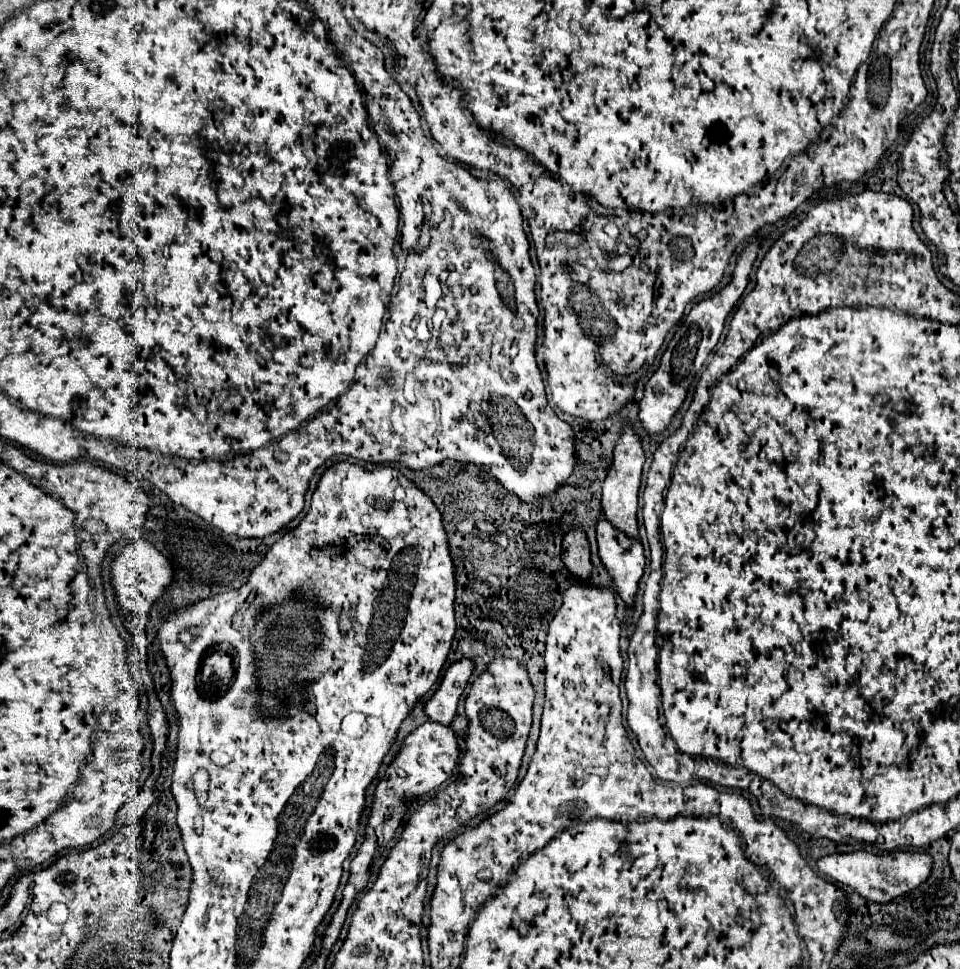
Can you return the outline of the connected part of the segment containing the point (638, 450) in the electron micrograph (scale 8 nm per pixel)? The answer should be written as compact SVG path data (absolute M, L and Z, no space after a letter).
M628 424L620 432L620 440L614 446L614 458L608 468L608 476L602 484L602 508L604 516L628 536L638 538L638 522L636 522L636 508L638 508L638 488L640 488L640 474L644 464L644 450L640 444L638 434Z

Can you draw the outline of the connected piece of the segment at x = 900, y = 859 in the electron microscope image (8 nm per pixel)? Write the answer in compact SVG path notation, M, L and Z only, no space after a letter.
M858 850L854 854L832 854L824 856L818 860L818 870L836 880L838 884L854 888L864 900L868 902L878 902L886 904L892 898L906 894L914 888L918 888L926 878L930 876L932 870L932 856L926 852L908 852L908 850L894 850L890 854L870 854L864 850Z

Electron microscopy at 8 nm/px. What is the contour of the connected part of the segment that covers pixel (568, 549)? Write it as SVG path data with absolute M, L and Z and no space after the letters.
M572 528L566 532L562 540L562 562L566 568L580 580L586 580L592 572L590 564L590 544L586 540L584 530Z

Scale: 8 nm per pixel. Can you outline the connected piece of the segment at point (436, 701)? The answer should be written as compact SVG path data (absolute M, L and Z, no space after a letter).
M460 660L450 664L446 670L438 690L430 696L430 700L424 704L424 714L438 724L448 726L456 716L456 706L462 690L466 688L466 682L474 670L472 660Z

